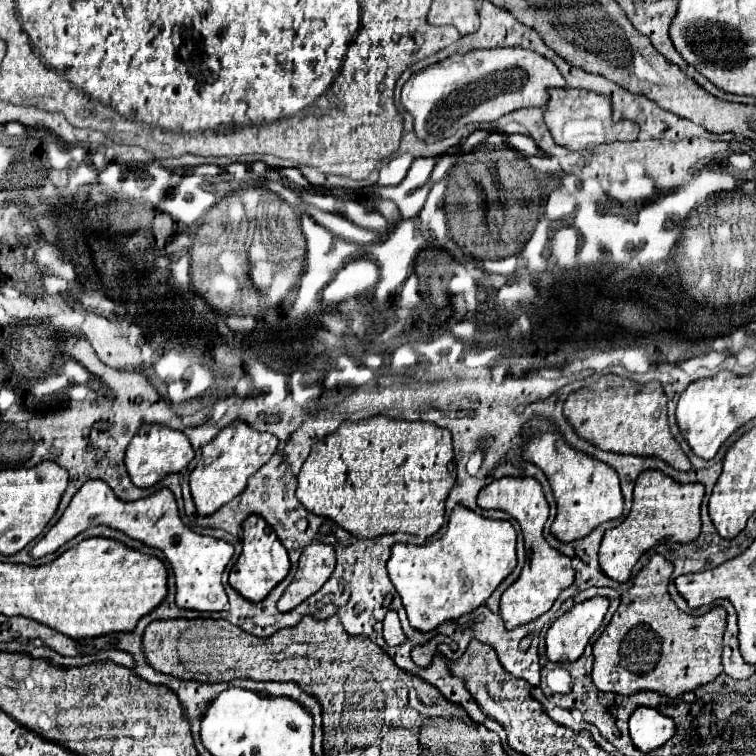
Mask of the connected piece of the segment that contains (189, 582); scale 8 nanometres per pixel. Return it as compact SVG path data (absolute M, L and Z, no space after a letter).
M88 480L72 498L60 520L42 536L36 546L30 550L34 558L46 556L56 552L62 544L66 544L70 538L76 534L84 532L86 528L92 526L110 526L116 530L126 532L130 538L136 538L152 548L160 548L164 556L168 558L174 578L176 578L176 604L180 608L190 608L190 610L206 610L206 612L216 612L224 610L228 604L228 596L222 586L222 570L226 568L228 560L234 554L234 548L226 540L218 540L212 536L202 536L186 528L178 516L178 506L174 500L174 494L168 488L158 490L156 494L126 502L120 500L114 490L102 480Z

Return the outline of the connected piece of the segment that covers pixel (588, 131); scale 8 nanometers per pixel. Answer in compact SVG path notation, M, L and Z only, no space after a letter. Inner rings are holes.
M550 88L548 90L548 104L544 110L544 124L548 126L554 142L568 150L584 150L588 146L598 146L602 142L616 142L616 140L636 140L640 130L636 122L630 120L612 120L610 100L602 98L594 92L586 90L568 90L568 88Z

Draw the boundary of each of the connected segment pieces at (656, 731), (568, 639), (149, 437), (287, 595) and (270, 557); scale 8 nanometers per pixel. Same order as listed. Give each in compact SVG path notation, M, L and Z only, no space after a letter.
M638 706L630 716L630 738L642 752L650 752L674 736L674 720L656 708Z
M594 596L580 604L574 604L564 612L546 632L546 656L552 662L574 662L584 652L590 636L600 626L610 600L606 596Z
M148 424L148 426L140 426L138 432L134 434L132 442L126 448L124 462L126 462L132 482L138 488L150 488L156 482L160 482L164 476L186 468L192 458L194 458L192 444L180 430L174 430L168 426L158 426L158 424Z
M318 540L306 544L296 568L296 576L278 600L278 610L288 612L300 602L304 602L310 594L318 592L326 578L330 578L330 574L334 572L334 564L336 558L330 544Z
M250 514L242 522L242 554L230 570L230 586L240 592L250 602L260 602L266 594L288 574L290 560L286 548L280 544L274 530L266 524L266 520L258 514Z

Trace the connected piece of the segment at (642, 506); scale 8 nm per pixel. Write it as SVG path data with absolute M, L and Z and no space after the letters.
M644 470L634 488L634 504L624 522L612 530L606 530L600 546L600 566L606 576L616 582L628 582L634 564L640 556L660 542L692 542L698 538L700 504L704 498L704 486L700 482L682 484L672 480L660 470Z

